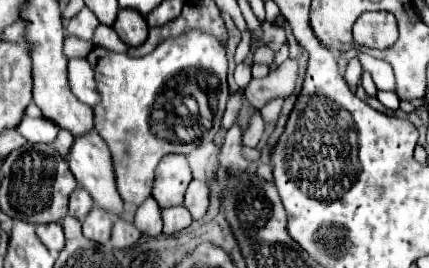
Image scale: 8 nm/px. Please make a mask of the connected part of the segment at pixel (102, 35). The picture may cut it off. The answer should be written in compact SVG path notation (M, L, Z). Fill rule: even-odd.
M100 24L96 28L96 34L94 34L92 42L96 46L104 46L104 48L108 48L112 52L126 52L128 50L128 46L118 38L118 34L110 26L104 26L104 24Z

